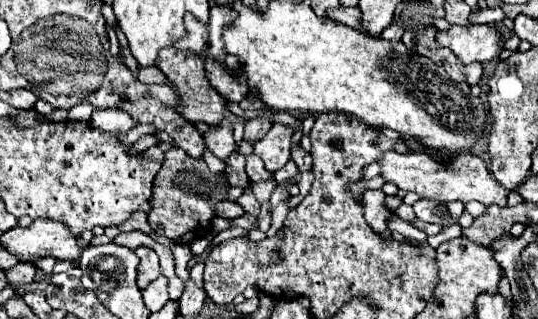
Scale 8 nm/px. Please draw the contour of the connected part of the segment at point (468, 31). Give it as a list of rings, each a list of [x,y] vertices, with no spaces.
[[[451,25],[447,31],[437,31],[437,43],[449,47],[463,63],[485,63],[503,51],[503,37],[493,25]]]

